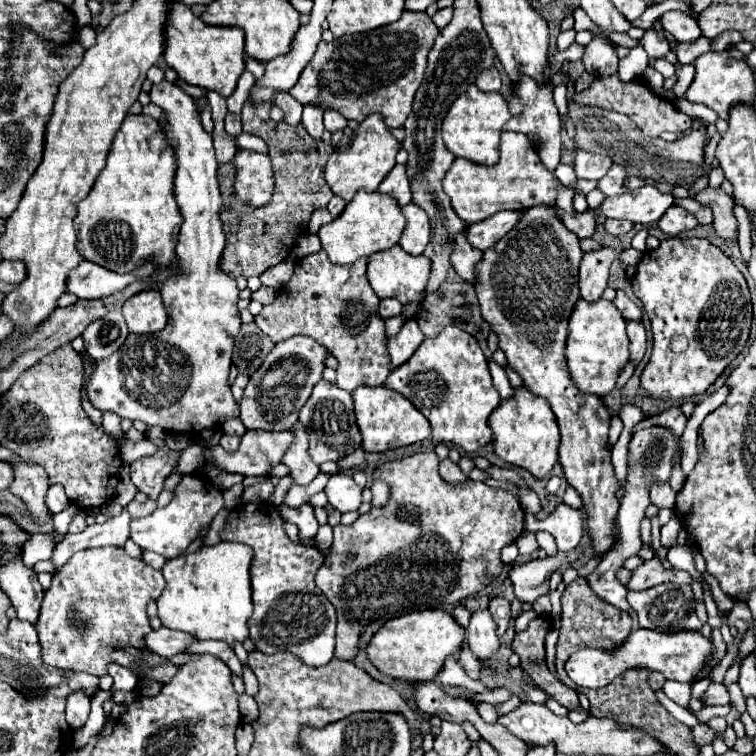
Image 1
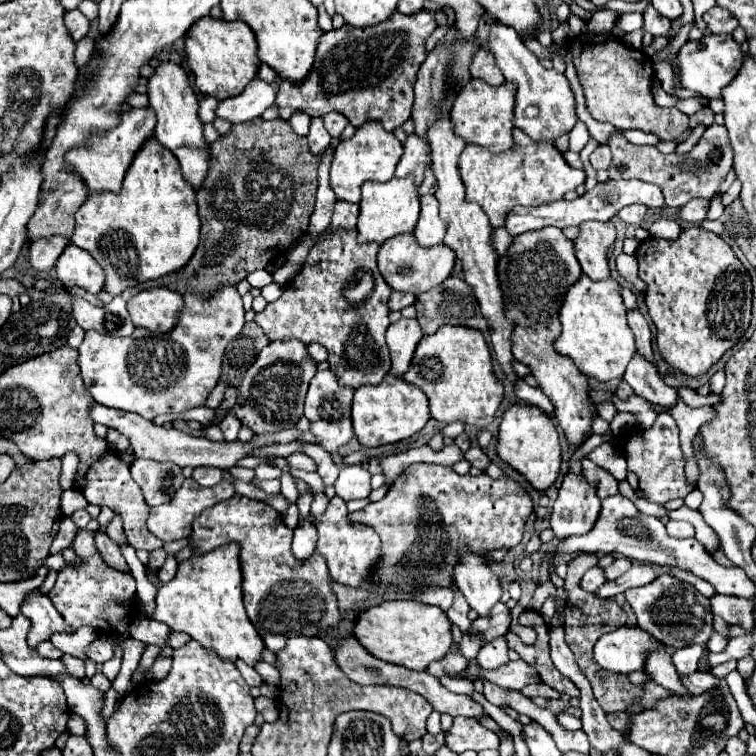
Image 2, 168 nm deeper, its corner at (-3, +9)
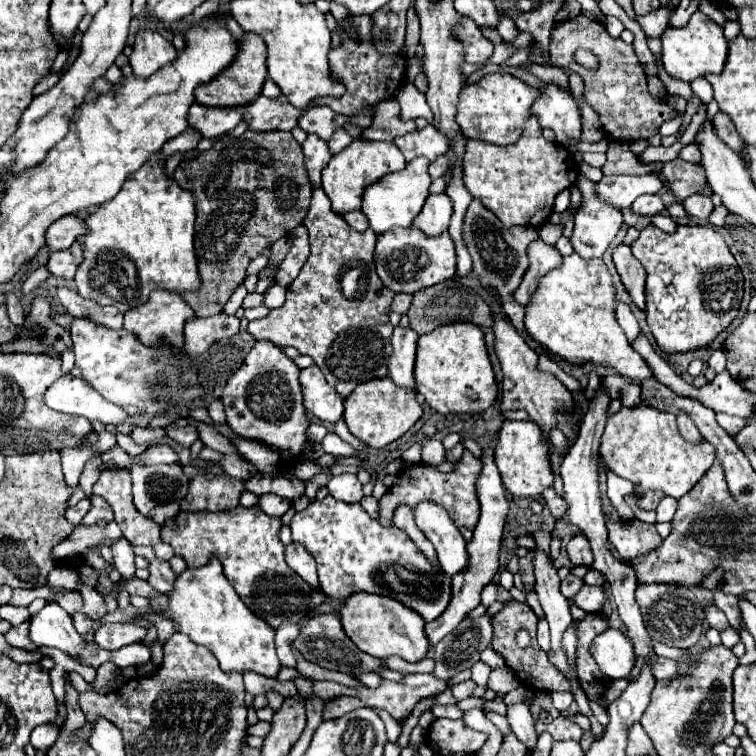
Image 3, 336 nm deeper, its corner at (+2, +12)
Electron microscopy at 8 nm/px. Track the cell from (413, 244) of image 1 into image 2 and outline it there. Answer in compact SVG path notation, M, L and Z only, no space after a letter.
M423 195L421 197L421 215L413 231L417 243L421 247L441 245L445 235L445 223L439 219L439 207L435 195Z

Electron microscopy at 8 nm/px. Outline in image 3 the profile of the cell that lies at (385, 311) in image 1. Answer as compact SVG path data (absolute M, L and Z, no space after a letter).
M396 294L396 296L394 296L394 300L392 300L392 306L390 306L390 310L392 310L392 312L406 314L406 312L408 312L408 308L410 308L410 302L412 302L412 296Z

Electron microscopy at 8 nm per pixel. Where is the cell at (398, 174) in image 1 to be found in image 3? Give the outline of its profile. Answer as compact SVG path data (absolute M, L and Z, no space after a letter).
M426 126L422 130L408 132L406 136L400 136L394 140L394 144L404 154L406 162L414 160L416 156L426 156L428 160L434 160L440 154L448 152L448 136L444 136L436 126Z

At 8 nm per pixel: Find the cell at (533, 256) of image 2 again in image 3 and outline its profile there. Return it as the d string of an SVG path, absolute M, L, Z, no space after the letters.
M540 238L530 244L528 256L530 256L530 268L528 268L528 272L524 274L524 280L522 280L520 288L516 290L516 302L520 302L522 306L528 304L530 294L534 292L538 280L540 280L548 270L560 266L560 260L562 260L560 252L558 252L554 246L544 244Z

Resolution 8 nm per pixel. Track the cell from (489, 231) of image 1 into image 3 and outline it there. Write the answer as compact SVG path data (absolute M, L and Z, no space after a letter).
M656 174L646 176L604 176L598 182L598 196L608 200L620 210L632 206L632 202L642 194L658 194L662 190L662 180Z

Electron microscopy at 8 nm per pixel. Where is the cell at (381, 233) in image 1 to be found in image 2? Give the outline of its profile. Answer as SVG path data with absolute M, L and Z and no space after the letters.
M413 175L403 179L391 179L385 183L379 181L365 181L361 187L361 201L359 201L359 217L357 217L357 241L367 243L383 243L399 233L411 233L415 229L419 217L419 193L413 185Z

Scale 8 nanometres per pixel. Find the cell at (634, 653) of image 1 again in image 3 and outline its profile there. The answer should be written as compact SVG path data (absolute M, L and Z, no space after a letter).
M604 630L590 644L590 654L600 666L600 670L610 678L626 678L634 666L632 642L620 630Z

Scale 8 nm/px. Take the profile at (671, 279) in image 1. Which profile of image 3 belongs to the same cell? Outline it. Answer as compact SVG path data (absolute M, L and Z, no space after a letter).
M648 224L640 230L632 252L646 270L648 326L664 354L688 352L710 344L738 316L744 278L724 236L712 226L680 224L674 234L666 234Z

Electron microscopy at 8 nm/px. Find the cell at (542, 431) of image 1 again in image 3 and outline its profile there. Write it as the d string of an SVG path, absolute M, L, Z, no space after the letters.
M504 420L502 428L500 428L494 462L500 470L506 490L518 498L534 498L534 496L540 496L546 488L552 488L554 476L550 472L548 446L540 440L540 436L542 436L542 432L540 432L538 424L534 424L534 422Z

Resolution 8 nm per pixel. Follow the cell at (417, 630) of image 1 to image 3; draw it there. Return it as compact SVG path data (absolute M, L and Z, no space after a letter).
M356 592L340 608L340 622L348 638L362 650L370 652L374 658L386 658L386 656L400 656L406 662L418 662L424 660L428 654L428 638L424 634L424 620L416 616L410 608L400 604L398 600L390 596L380 596L380 594L366 594L366 592Z

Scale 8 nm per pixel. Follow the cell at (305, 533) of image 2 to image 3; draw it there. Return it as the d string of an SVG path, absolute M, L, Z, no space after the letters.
M290 544L286 548L286 562L288 566L292 566L292 570L302 576L314 590L320 590L318 584L318 572L316 572L316 562L312 560L312 556L308 556L308 552L304 552L304 548L300 548L300 544Z

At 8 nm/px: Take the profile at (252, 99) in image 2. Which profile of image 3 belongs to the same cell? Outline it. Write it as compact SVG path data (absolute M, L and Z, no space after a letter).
M194 104L188 112L188 124L202 138L220 138L234 130L244 110L246 108L240 108L240 112L216 112L216 108L200 108L200 104Z

